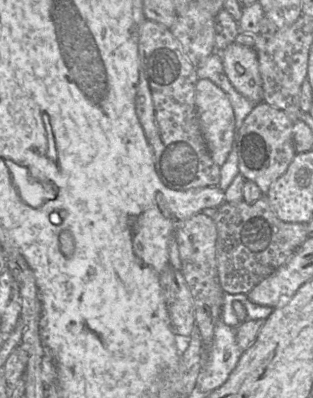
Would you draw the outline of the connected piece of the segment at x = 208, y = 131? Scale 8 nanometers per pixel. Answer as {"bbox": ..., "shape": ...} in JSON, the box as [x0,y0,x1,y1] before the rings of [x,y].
{"bbox":[194,79,235,167],"shape":[[[198,79],[194,100],[209,154],[221,167],[235,146],[235,116],[229,97],[212,81]]]}

